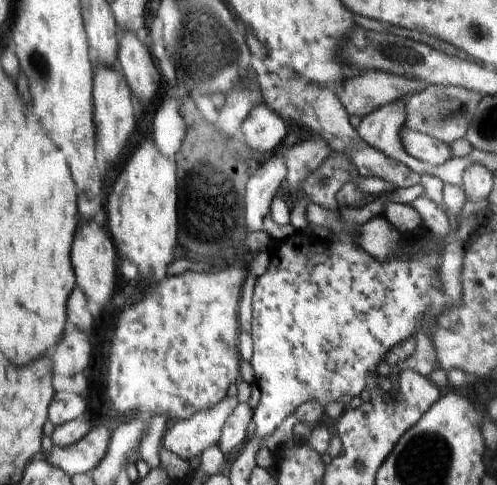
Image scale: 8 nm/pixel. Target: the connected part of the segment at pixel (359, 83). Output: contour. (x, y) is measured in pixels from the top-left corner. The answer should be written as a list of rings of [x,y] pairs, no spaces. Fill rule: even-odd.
[[[375,71],[349,77],[338,87],[339,99],[349,115],[365,117],[377,105],[387,105],[403,96],[415,93],[420,84],[414,79],[402,78],[390,73]]]

